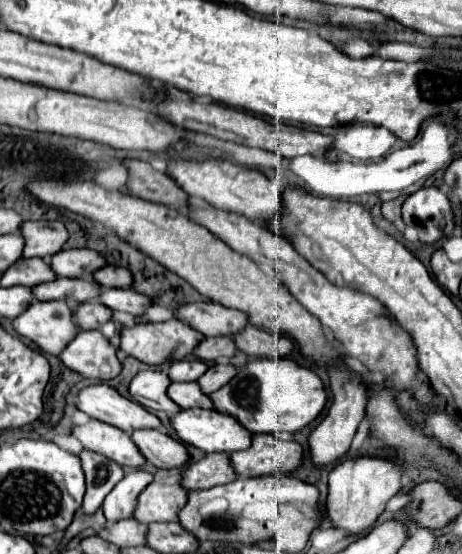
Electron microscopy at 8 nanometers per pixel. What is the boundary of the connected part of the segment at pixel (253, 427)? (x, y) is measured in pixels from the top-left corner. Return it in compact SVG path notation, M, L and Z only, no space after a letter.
M253 359L229 383L211 395L219 413L233 415L249 433L295 433L309 425L327 403L315 371L291 359Z

